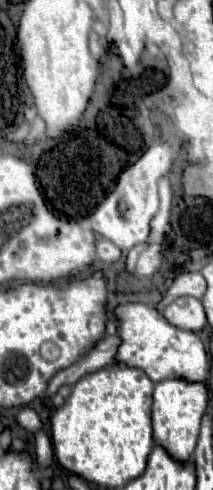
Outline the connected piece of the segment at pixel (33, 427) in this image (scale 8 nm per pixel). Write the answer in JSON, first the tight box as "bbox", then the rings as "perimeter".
{"bbox":[16,406,43,434],"perimeter":[[[29,406],[21,408],[16,420],[23,428],[33,432],[33,434],[43,426],[39,414]]]}

